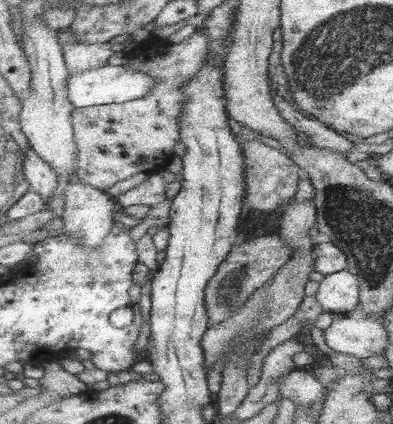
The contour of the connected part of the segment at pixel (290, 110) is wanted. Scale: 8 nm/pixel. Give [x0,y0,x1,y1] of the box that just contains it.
[271,83,355,156]

